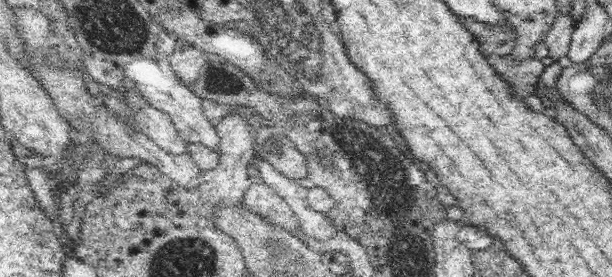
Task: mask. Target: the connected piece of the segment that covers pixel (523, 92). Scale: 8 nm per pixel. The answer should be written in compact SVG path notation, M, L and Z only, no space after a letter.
M504 56L492 61L492 65L500 76L511 86L511 94L514 98L526 98L535 94L536 82L539 82L540 75L545 66L540 59L526 58L526 60L513 60Z

